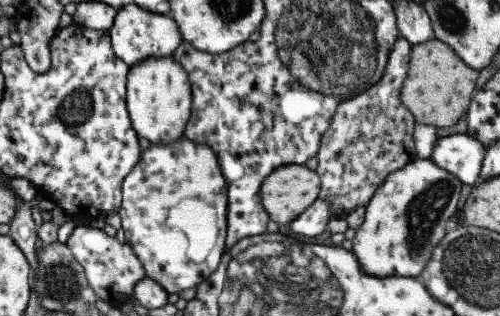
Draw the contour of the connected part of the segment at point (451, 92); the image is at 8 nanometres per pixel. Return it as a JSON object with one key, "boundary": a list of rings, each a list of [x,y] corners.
{"boundary":[[[434,37],[411,45],[410,61],[399,91],[399,101],[415,117],[415,123],[451,127],[465,115],[474,93],[478,71],[467,67],[446,44]]]}

